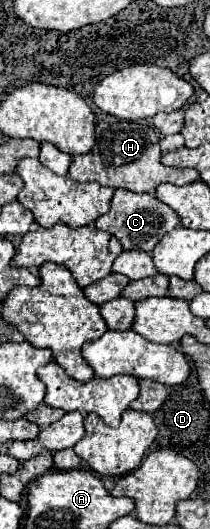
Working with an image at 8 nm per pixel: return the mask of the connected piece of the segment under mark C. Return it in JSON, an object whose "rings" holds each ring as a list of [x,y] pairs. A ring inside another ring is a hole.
{"rings":[[[117,189],[111,201],[111,211],[99,217],[95,225],[97,229],[103,229],[115,235],[121,241],[123,249],[143,249],[151,253],[151,249],[157,245],[163,233],[169,233],[175,227],[179,227],[181,219],[177,219],[177,215],[173,213],[173,209],[169,209],[169,205],[165,205],[163,201],[157,201],[153,193],[133,193],[127,189]],[[137,245],[145,245],[145,247],[137,247]]]}

